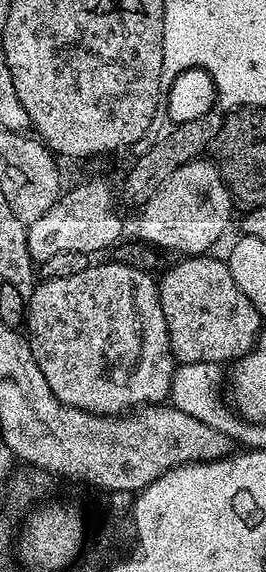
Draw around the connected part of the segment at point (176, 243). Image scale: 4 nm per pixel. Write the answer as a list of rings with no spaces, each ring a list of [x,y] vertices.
[[[198,158],[188,160],[140,209],[141,217],[137,220],[137,232],[146,245],[152,246],[158,250],[169,252],[181,252],[182,257],[199,256],[210,251],[209,248],[225,232],[225,227],[229,224],[229,219],[233,216],[235,201],[229,194],[229,187],[223,182],[219,174],[217,165],[209,158]]]

